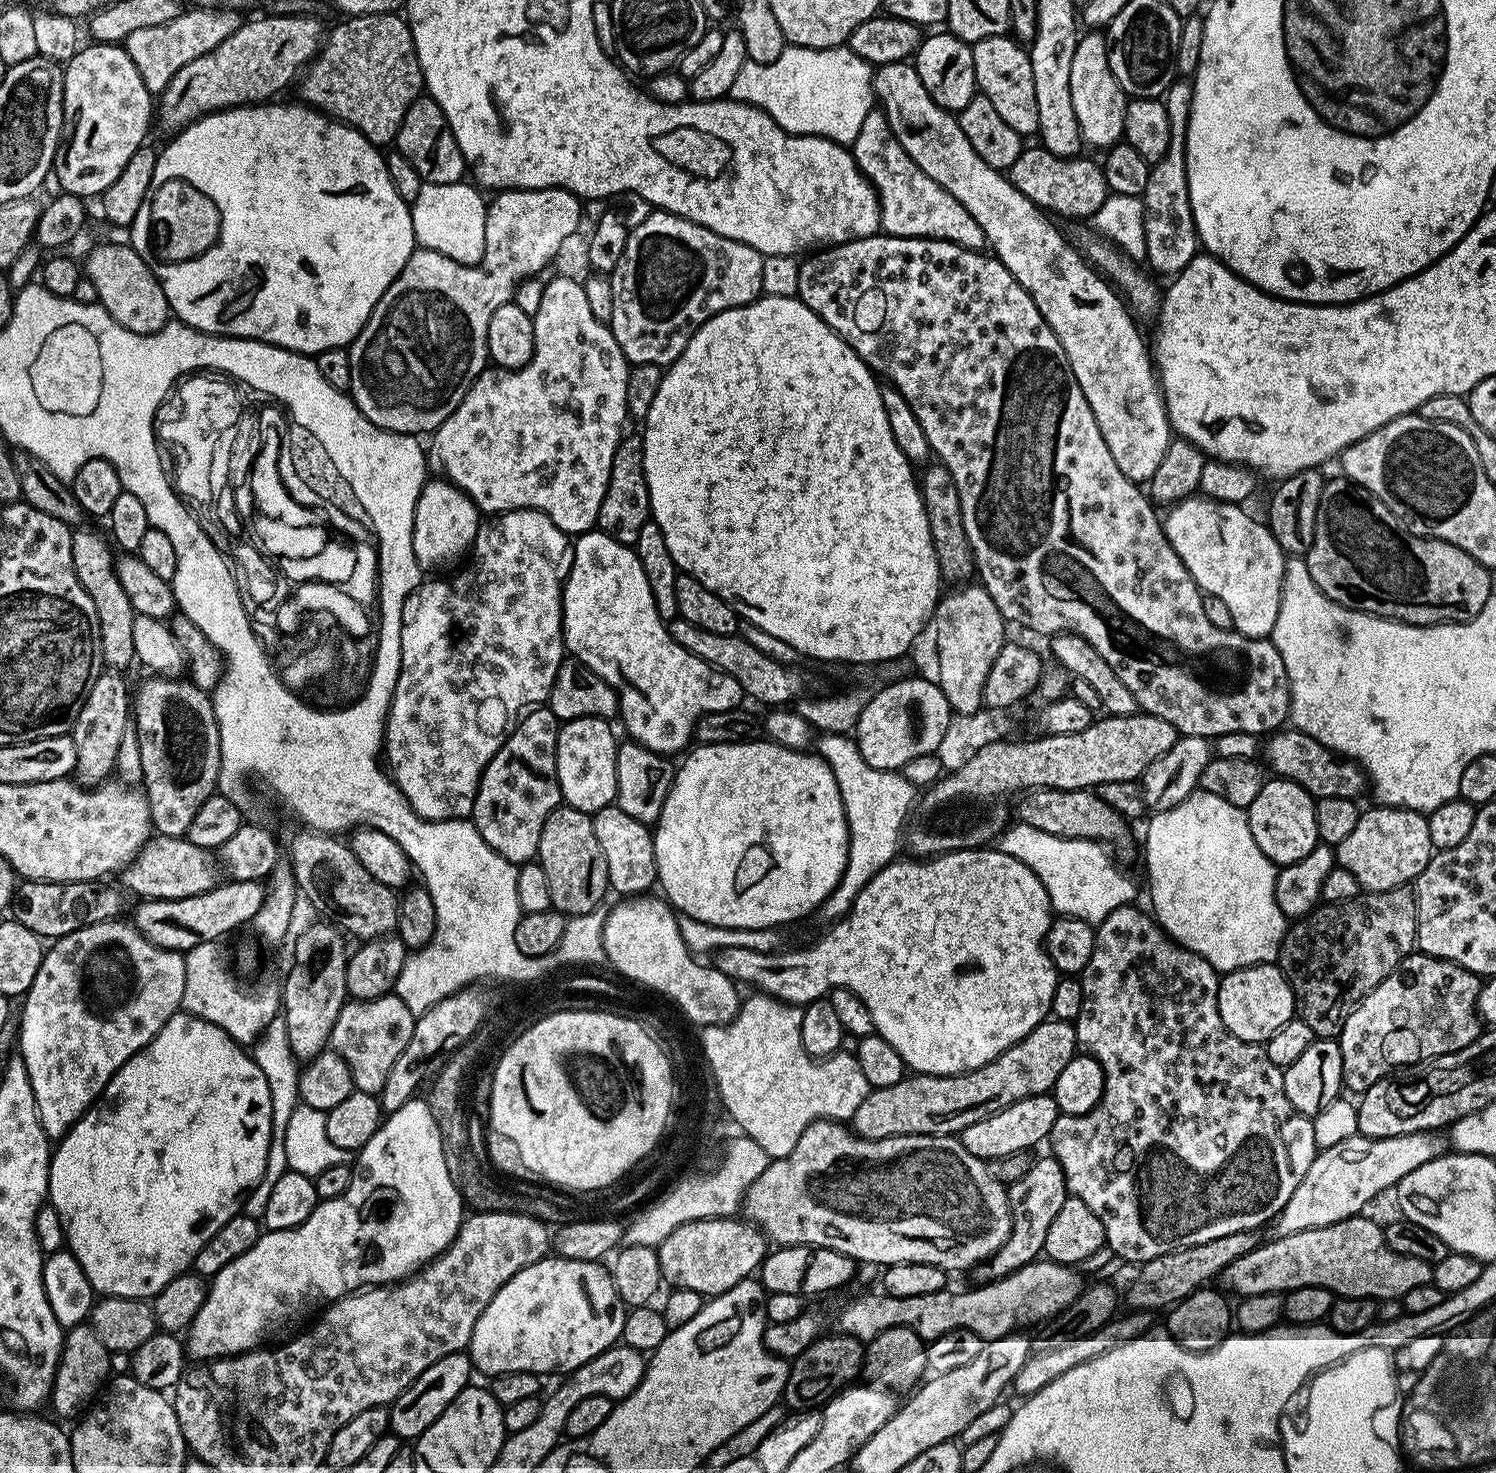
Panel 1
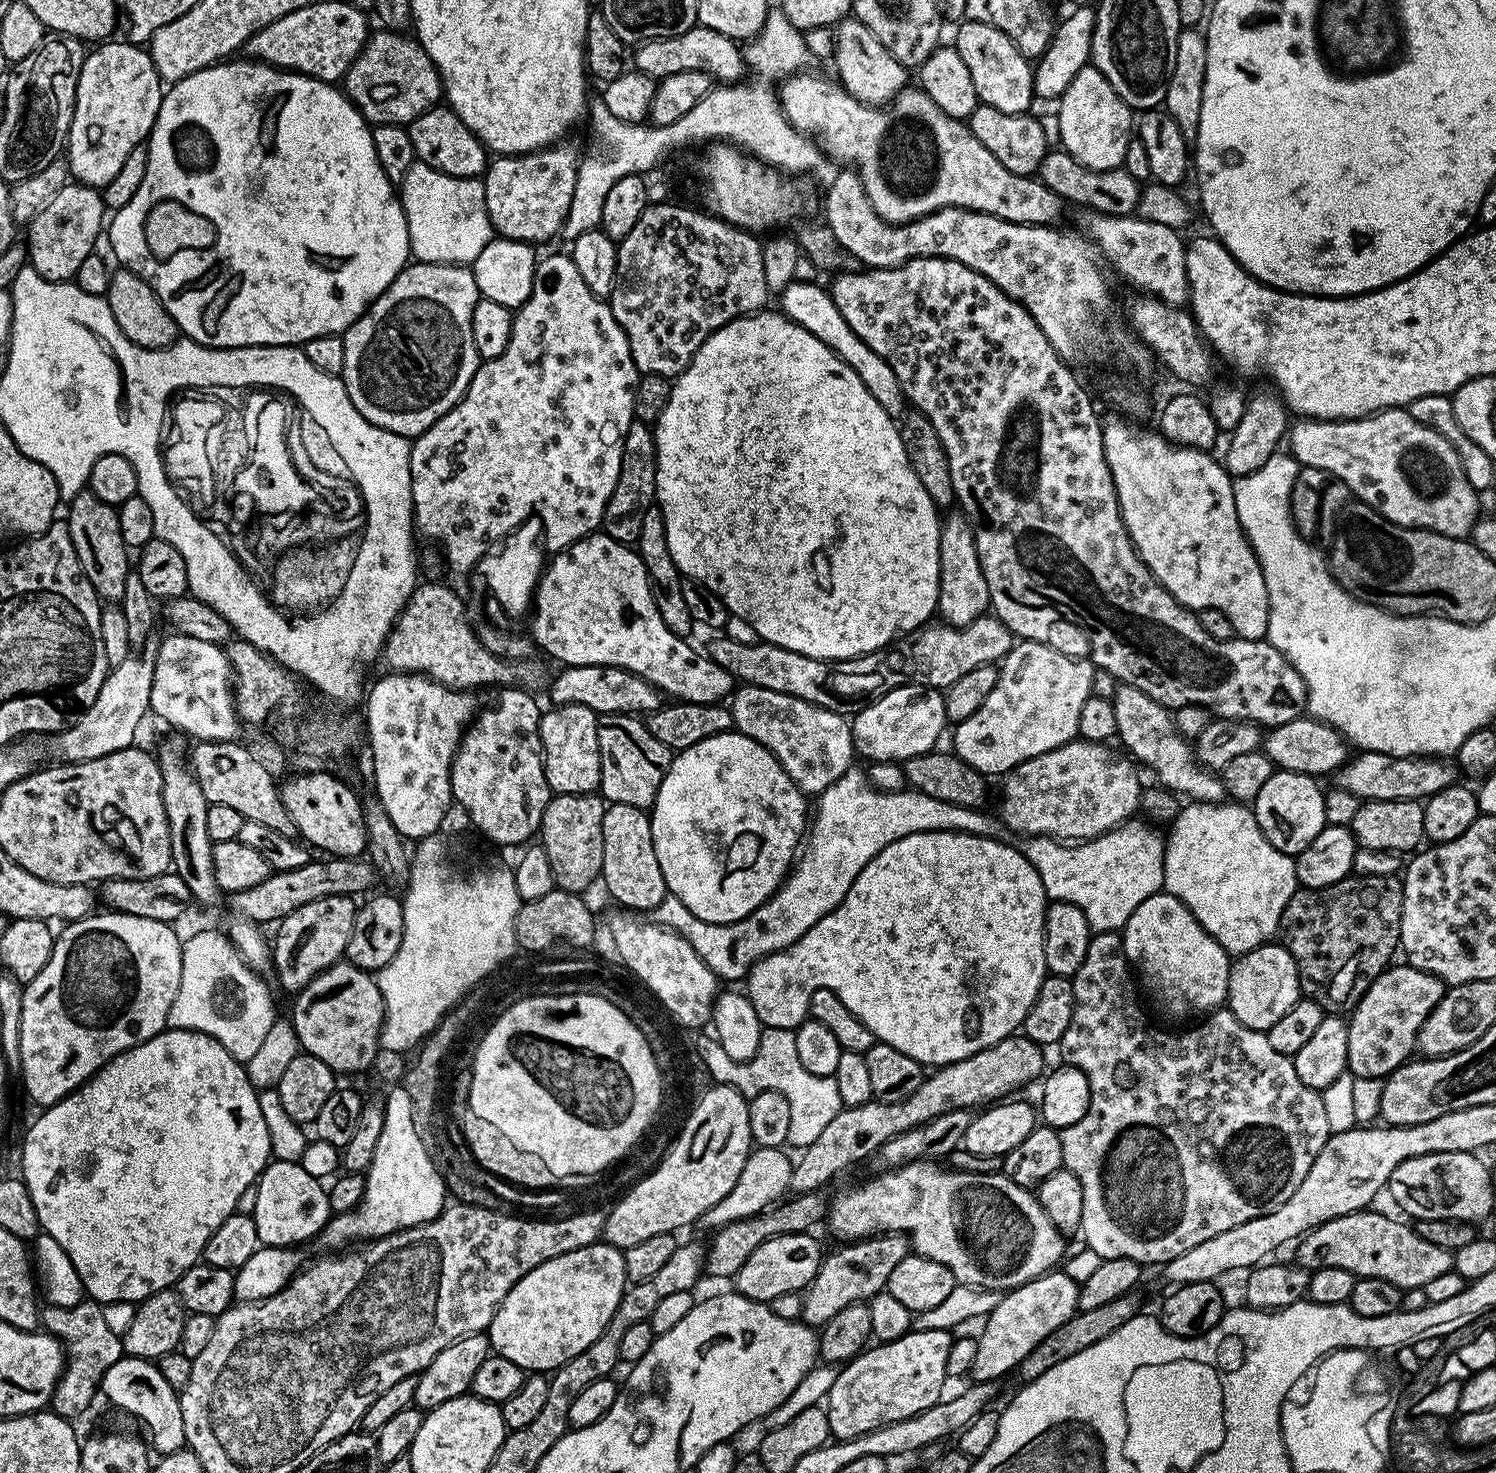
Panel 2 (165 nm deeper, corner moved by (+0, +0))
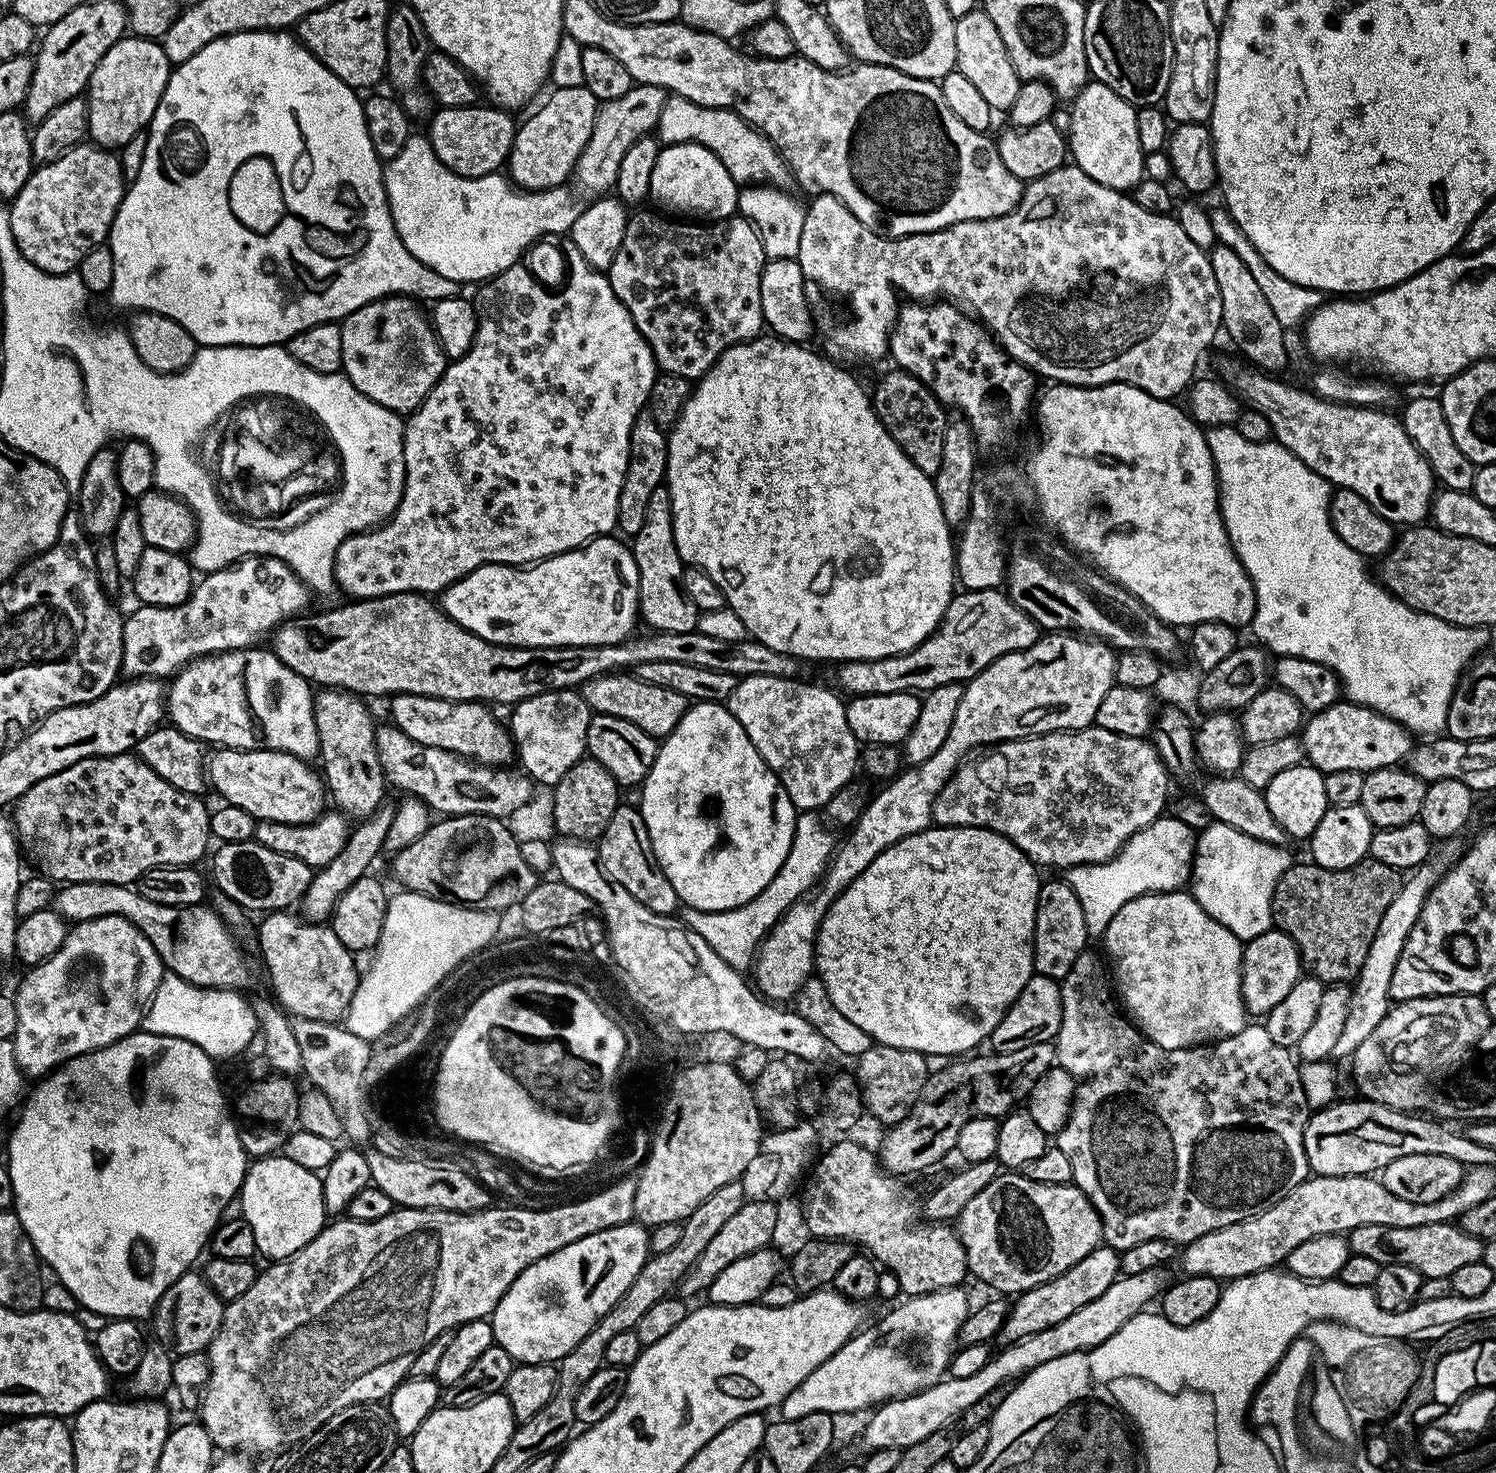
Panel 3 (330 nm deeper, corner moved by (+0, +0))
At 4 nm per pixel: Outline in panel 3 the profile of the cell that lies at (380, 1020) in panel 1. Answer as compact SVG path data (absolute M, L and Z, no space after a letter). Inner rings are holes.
M291 911L270 912L263 917L260 924L260 950L266 974L272 978L272 986L276 990L275 997L281 1008L293 1016L317 1019L318 1022L335 1024L347 1017L352 1007L352 999L356 988L360 985L361 973L356 972L354 953L342 942L338 942L338 934L324 922L305 922L299 915Z

